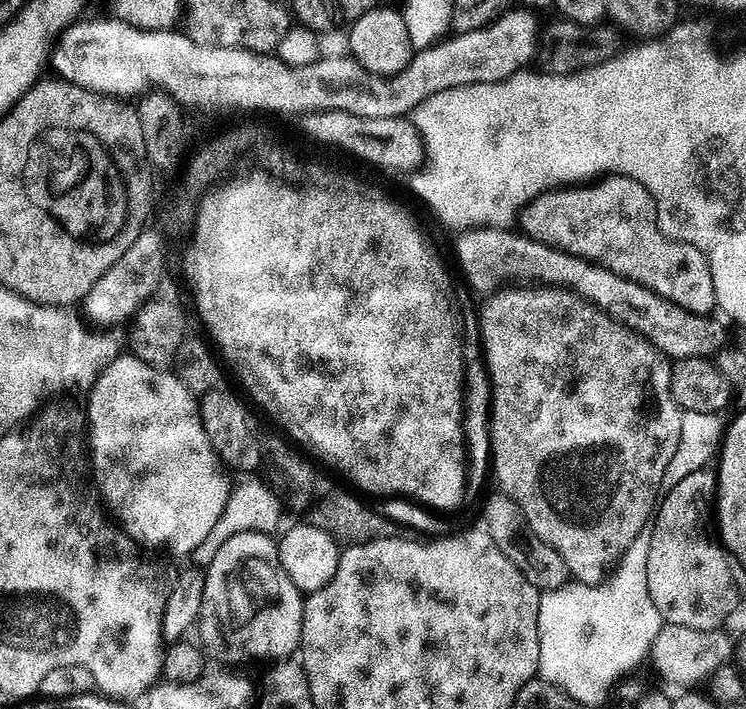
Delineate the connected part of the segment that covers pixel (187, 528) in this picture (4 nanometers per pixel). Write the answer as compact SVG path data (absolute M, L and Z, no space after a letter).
M135 354L115 356L91 381L90 387L92 387L92 393L88 396L88 408L86 407L86 424L90 429L90 472L98 485L99 495L106 501L111 515L115 517L120 527L141 545L153 544L156 548L181 548L184 554L192 553L200 545L202 538L206 538L206 534L210 534L214 522L218 522L218 514L222 514L230 491L230 483L228 484L227 478L224 477L225 465L221 464L220 457L210 446L210 438L206 438L200 410L199 407L196 407L197 395L184 386L175 371L148 364Z

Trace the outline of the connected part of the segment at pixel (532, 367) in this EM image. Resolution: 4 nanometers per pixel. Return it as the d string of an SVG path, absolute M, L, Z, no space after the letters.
M504 286L496 290L487 297L484 305L478 308L478 323L480 326L480 346L484 349L484 364L488 367L488 378L492 383L492 414L490 423L492 426L492 455L490 457L490 468L494 473L494 480L498 483L499 491L505 492L507 496L522 510L530 530L546 542L562 558L562 562L568 568L571 579L582 584L599 584L609 575L610 569L619 560L620 555L649 527L650 521L654 515L654 509L658 504L658 493L661 491L660 483L666 474L666 466L670 466L670 458L674 458L674 450L678 450L678 437L682 434L682 409L674 402L672 391L670 390L670 378L672 377L672 364L646 339L645 336L639 336L634 330L630 330L624 324L618 323L614 318L610 318L598 306L594 306L586 298L579 296L571 288L558 288L555 286Z

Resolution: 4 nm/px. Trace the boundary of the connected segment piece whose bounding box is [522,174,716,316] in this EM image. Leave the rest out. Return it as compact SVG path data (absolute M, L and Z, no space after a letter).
M608 174L583 186L557 186L529 200L522 209L523 220L523 231L531 240L549 244L552 248L569 252L571 256L609 268L614 274L638 282L654 290L654 294L699 316L708 316L716 308L714 284L706 258L694 246L672 240L662 231L656 221L656 207L650 194L630 178Z

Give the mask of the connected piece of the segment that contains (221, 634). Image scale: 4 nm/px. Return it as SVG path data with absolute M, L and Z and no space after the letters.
M266 532L234 534L222 542L203 573L199 639L205 649L213 648L224 660L275 662L299 649L305 597L281 566L280 550L272 539Z

